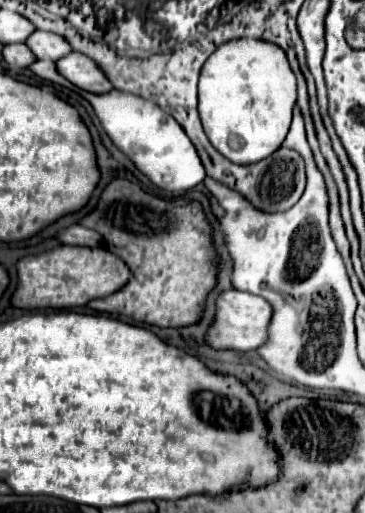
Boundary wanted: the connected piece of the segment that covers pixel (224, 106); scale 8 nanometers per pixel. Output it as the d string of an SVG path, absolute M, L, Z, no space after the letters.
M240 38L222 44L202 66L198 84L198 112L210 144L230 162L248 166L274 154L284 142L292 108L296 104L296 78L282 48L270 42Z

